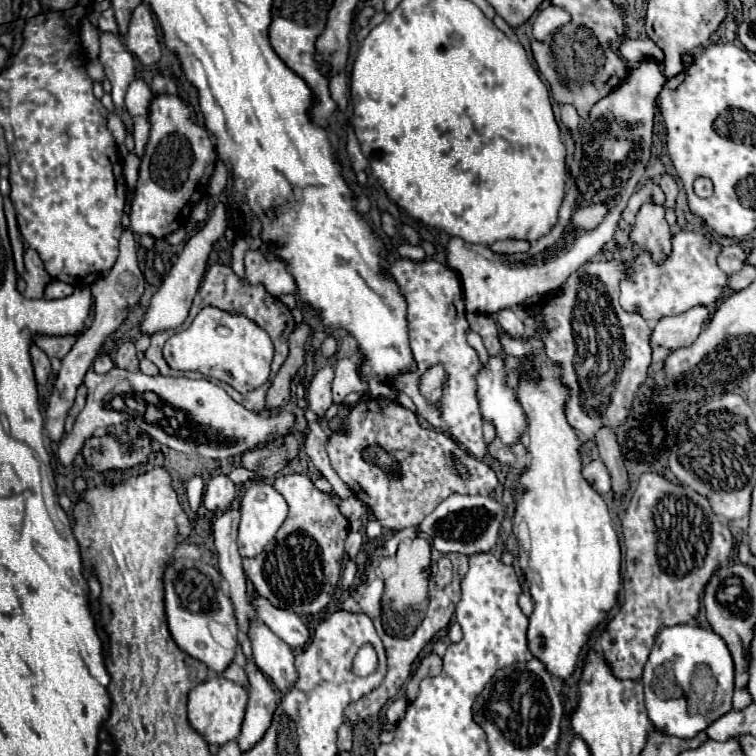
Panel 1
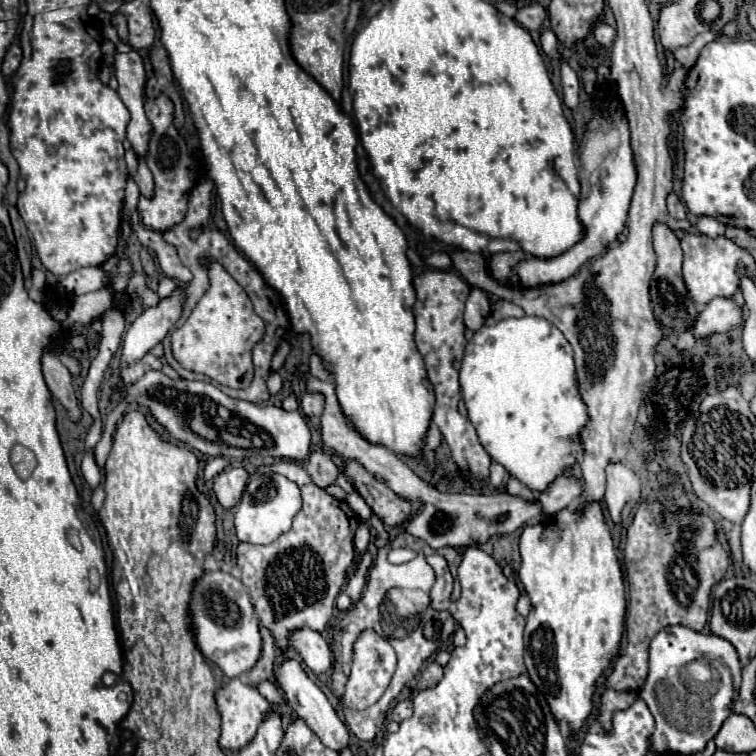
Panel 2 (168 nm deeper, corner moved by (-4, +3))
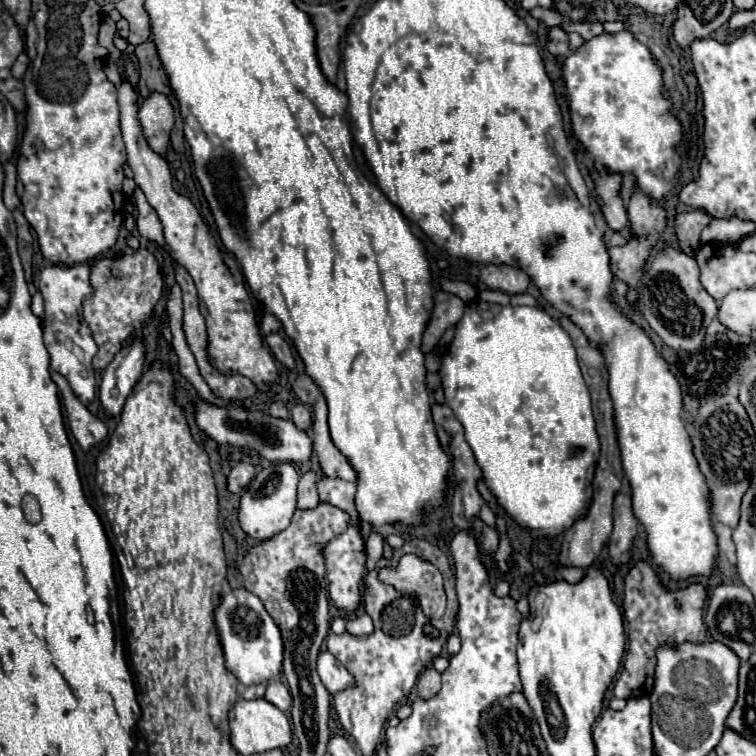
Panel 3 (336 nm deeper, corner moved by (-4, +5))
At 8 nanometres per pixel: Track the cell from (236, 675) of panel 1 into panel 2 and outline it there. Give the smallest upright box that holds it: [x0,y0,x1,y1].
[255,682,281,706]

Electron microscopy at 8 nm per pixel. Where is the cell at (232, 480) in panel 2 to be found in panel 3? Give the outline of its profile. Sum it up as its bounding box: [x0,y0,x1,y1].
[227,460,255,494]

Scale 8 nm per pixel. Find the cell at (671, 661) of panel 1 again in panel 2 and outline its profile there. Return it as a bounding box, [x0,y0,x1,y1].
[639,626,741,754]

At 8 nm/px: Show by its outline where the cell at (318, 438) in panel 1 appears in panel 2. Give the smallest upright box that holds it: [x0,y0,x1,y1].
[307,450,339,488]

